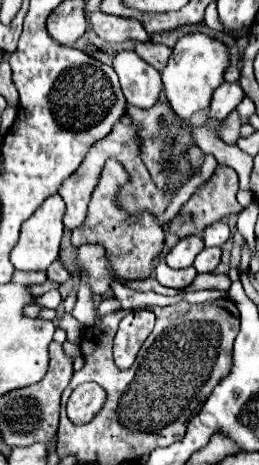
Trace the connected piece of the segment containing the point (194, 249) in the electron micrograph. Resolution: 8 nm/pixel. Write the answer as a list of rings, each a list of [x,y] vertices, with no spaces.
[[[198,235],[192,237],[184,237],[180,239],[164,257],[164,261],[172,267],[172,269],[182,269],[182,267],[190,267],[194,263],[194,257],[204,249],[204,241]]]

